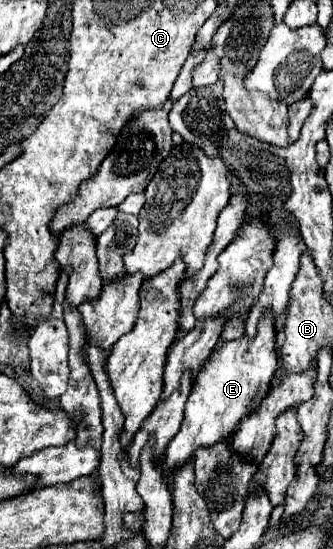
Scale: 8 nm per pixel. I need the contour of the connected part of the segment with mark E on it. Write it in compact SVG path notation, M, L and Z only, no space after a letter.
M270 309L264 311L258 333L254 337L240 337L234 341L224 341L216 345L206 367L198 373L196 383L186 401L186 413L178 435L170 441L164 457L164 465L168 471L192 459L198 447L210 447L226 437L230 437L240 421L250 415L250 411L262 401L262 397L270 389L270 381L278 369L278 353L276 353L276 329L274 329L274 315Z

